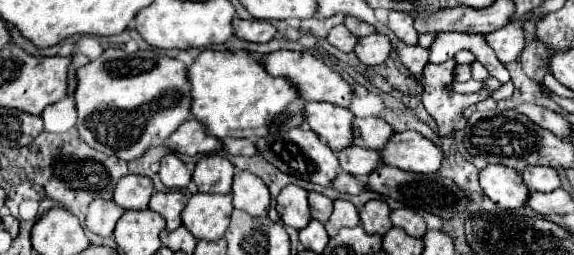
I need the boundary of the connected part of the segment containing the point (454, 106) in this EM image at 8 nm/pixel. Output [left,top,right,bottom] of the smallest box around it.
[423,60,501,136]

